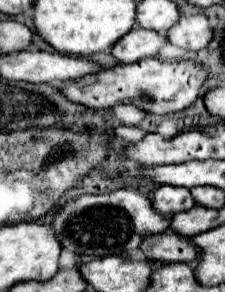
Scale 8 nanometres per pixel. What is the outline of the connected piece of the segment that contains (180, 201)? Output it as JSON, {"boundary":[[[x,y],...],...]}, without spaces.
{"boundary":[[[160,186],[154,192],[152,198],[152,206],[162,212],[162,214],[176,214],[176,212],[184,212],[196,206],[196,200],[192,200],[192,194],[188,188],[172,188],[172,186]]]}

